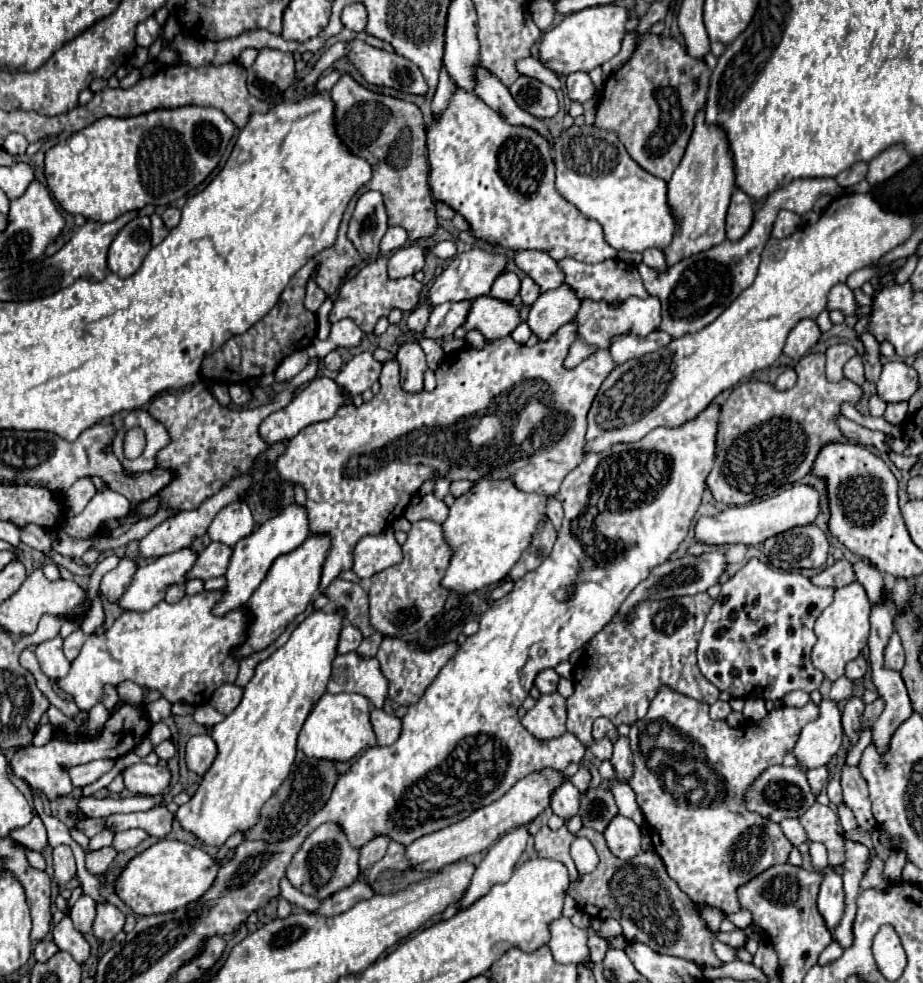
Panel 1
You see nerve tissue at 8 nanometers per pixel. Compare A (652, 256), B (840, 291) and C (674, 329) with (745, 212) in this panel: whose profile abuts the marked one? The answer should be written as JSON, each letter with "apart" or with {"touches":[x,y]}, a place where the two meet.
{"A":"apart","B":"apart","C":{"touches":[745,234]}}

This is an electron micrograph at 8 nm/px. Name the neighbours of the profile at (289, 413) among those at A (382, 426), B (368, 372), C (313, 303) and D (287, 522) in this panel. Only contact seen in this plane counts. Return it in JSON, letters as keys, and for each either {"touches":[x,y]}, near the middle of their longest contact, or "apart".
{"A":{"touches":[320,421]},"B":{"touches":[341,388]},"C":"apart","D":"apart"}

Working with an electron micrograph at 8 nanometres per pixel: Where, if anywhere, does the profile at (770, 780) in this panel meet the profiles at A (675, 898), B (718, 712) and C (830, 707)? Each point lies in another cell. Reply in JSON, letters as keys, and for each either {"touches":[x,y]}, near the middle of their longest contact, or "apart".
{"A":"apart","B":"apart","C":{"touches":[801,767]}}

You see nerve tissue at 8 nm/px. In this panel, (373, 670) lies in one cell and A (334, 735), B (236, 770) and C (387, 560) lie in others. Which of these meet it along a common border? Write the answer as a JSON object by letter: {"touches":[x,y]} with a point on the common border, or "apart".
{"A":{"touches":[352,692]},"B":{"touches":[330,673]},"C":"apart"}

